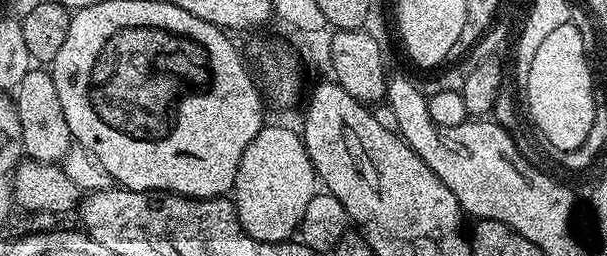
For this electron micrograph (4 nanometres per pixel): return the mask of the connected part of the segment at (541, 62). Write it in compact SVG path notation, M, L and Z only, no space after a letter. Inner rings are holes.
M574 22L557 25L533 56L533 66L529 68L529 85L525 88L527 95L527 111L535 122L535 127L540 131L542 142L556 152L575 151L579 146L586 144L591 139L587 127L591 126L591 84L587 83L587 67L583 64L583 42L581 33Z

